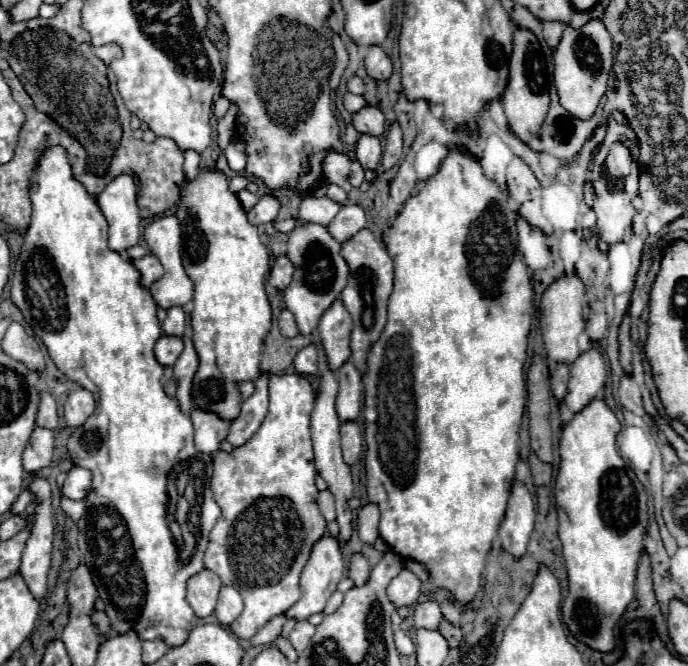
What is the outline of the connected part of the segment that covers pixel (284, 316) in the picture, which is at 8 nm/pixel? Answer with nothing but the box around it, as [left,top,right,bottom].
[279,308,299,338]

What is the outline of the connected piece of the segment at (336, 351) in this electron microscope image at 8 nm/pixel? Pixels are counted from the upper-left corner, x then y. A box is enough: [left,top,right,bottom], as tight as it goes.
[317,300,353,372]

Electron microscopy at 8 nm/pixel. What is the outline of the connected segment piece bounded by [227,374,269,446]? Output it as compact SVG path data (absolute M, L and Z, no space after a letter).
M263 374L255 382L255 394L243 402L239 418L231 422L227 440L233 446L243 446L259 430L259 424L263 424L267 416L267 402L267 376Z

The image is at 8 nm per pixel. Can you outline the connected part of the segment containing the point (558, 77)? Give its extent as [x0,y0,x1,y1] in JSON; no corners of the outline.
[553,20,613,120]

